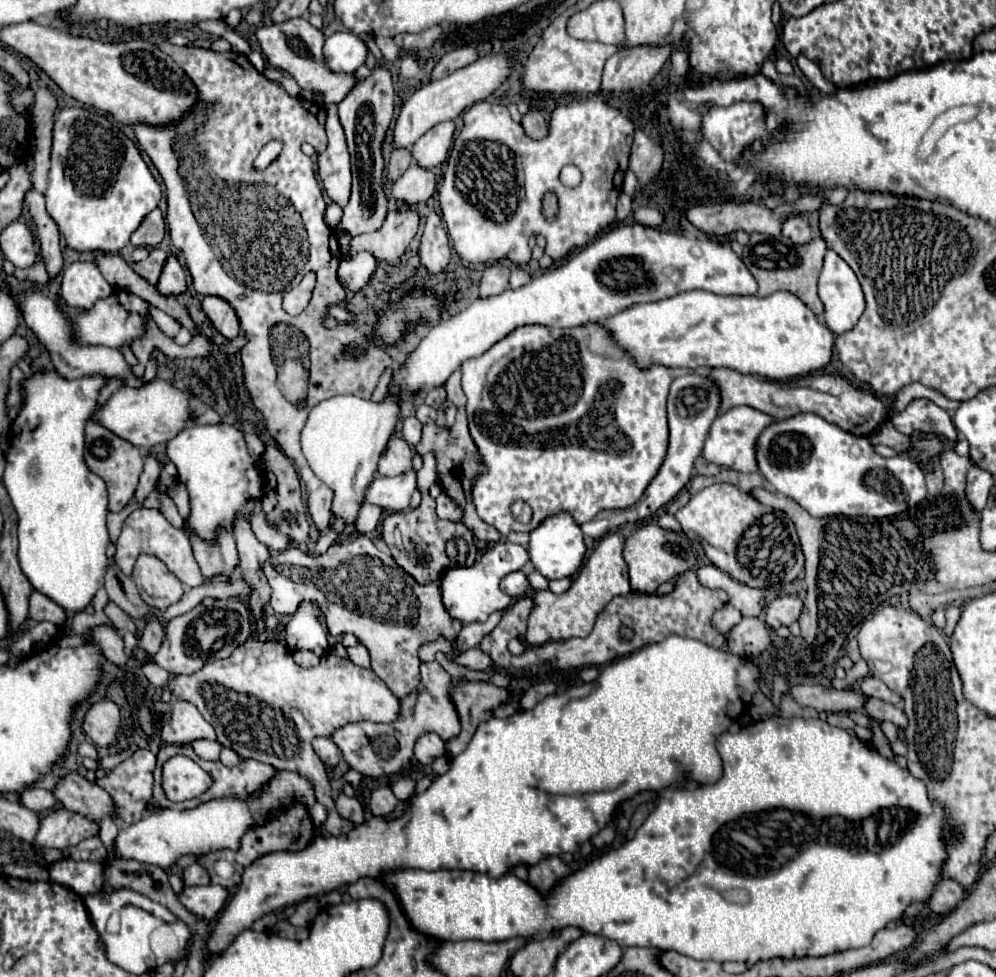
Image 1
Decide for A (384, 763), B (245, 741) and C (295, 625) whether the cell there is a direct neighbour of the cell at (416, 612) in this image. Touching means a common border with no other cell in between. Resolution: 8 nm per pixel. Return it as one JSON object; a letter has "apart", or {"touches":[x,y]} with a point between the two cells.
{"A":{"touches":[418,682]},"B":{"touches":[384,683]},"C":{"touches":[317,608]}}

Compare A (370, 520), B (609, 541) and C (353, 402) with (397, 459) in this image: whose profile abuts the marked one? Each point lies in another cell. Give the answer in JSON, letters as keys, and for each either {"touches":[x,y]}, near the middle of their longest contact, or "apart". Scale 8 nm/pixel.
{"A":"apart","B":"apart","C":{"touches":[381,453]}}

